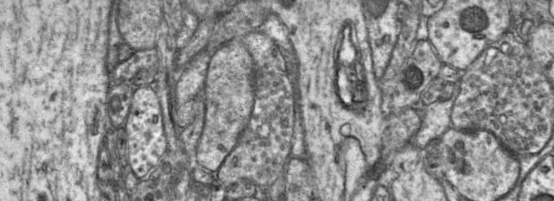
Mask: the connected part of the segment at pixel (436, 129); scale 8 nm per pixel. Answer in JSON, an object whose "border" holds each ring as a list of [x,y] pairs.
{"border":[[[460,82],[453,84],[455,89],[451,98],[440,99],[422,110],[422,124],[412,142],[417,148],[425,150],[431,140],[440,138],[452,126],[451,113],[460,91]]]}

